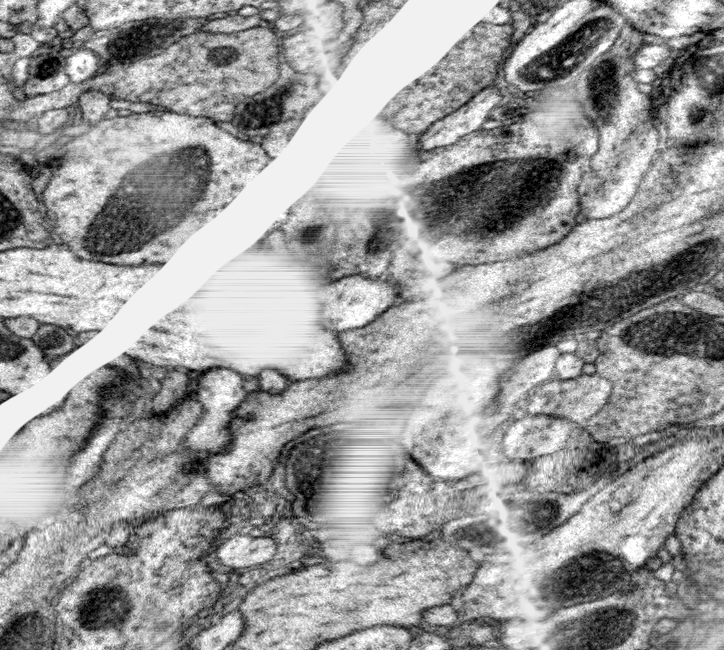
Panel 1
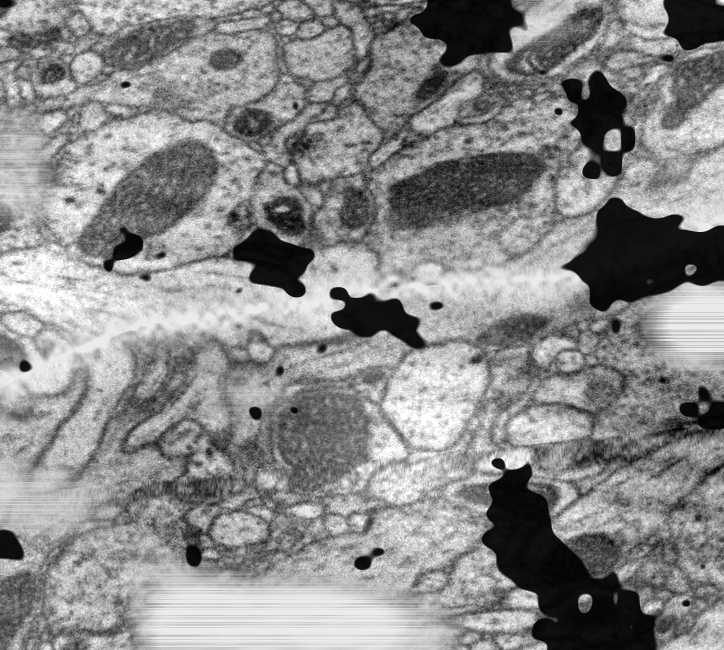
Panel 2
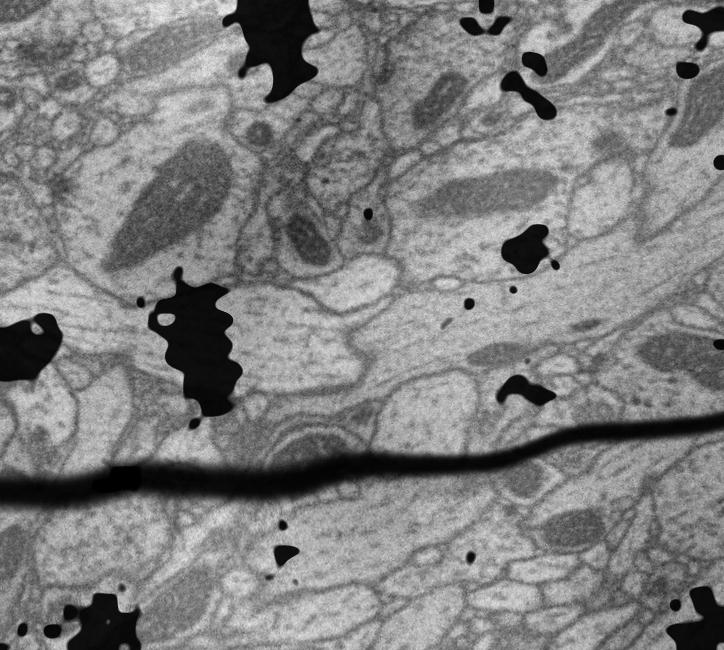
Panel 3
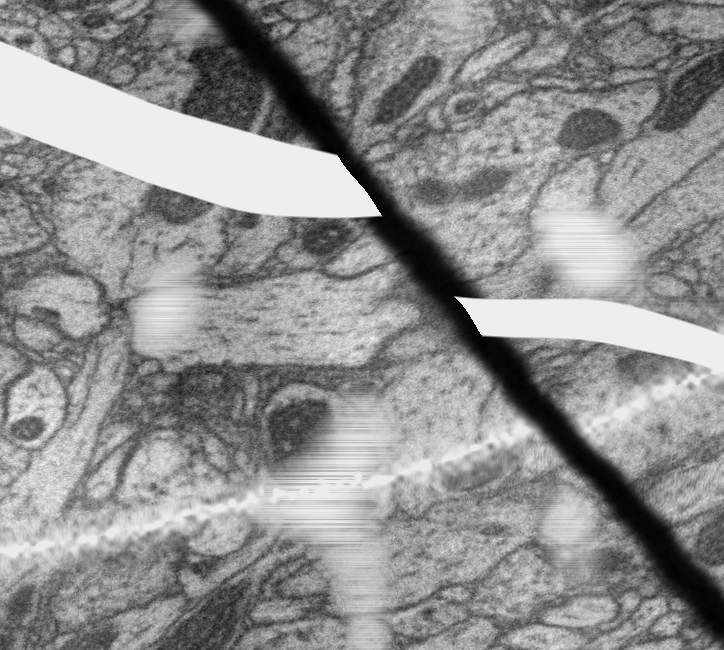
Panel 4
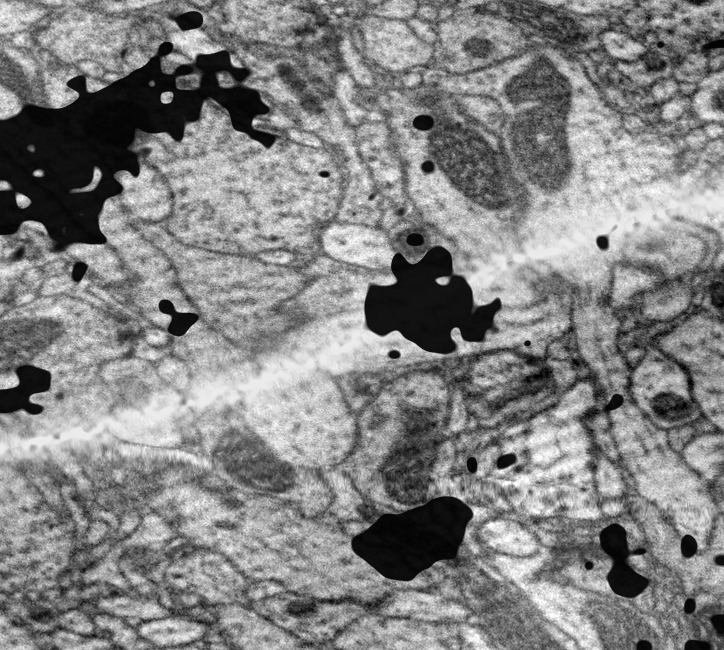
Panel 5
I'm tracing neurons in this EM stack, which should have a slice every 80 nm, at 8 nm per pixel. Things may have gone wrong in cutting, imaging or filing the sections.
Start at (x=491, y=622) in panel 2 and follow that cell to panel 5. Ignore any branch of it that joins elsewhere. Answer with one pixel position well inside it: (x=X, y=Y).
(x=172, y=631)

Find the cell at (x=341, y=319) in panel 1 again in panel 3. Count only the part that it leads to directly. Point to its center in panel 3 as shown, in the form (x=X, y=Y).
(x=365, y=280)

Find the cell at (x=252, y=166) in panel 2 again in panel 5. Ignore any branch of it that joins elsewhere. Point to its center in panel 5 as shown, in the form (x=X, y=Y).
(x=596, y=199)

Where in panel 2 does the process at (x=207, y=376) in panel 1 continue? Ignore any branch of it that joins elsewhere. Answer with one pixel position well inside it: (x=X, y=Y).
(x=202, y=399)

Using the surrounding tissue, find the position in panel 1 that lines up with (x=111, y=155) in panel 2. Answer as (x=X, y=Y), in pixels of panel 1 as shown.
(x=114, y=151)

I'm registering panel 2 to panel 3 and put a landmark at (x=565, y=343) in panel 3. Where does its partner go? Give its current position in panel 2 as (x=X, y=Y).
(x=573, y=319)

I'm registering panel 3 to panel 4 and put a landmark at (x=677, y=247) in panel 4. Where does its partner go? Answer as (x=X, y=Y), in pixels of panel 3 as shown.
(x=697, y=279)

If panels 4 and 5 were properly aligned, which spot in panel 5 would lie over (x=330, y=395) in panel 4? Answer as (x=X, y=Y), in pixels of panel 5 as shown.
(x=385, y=392)

